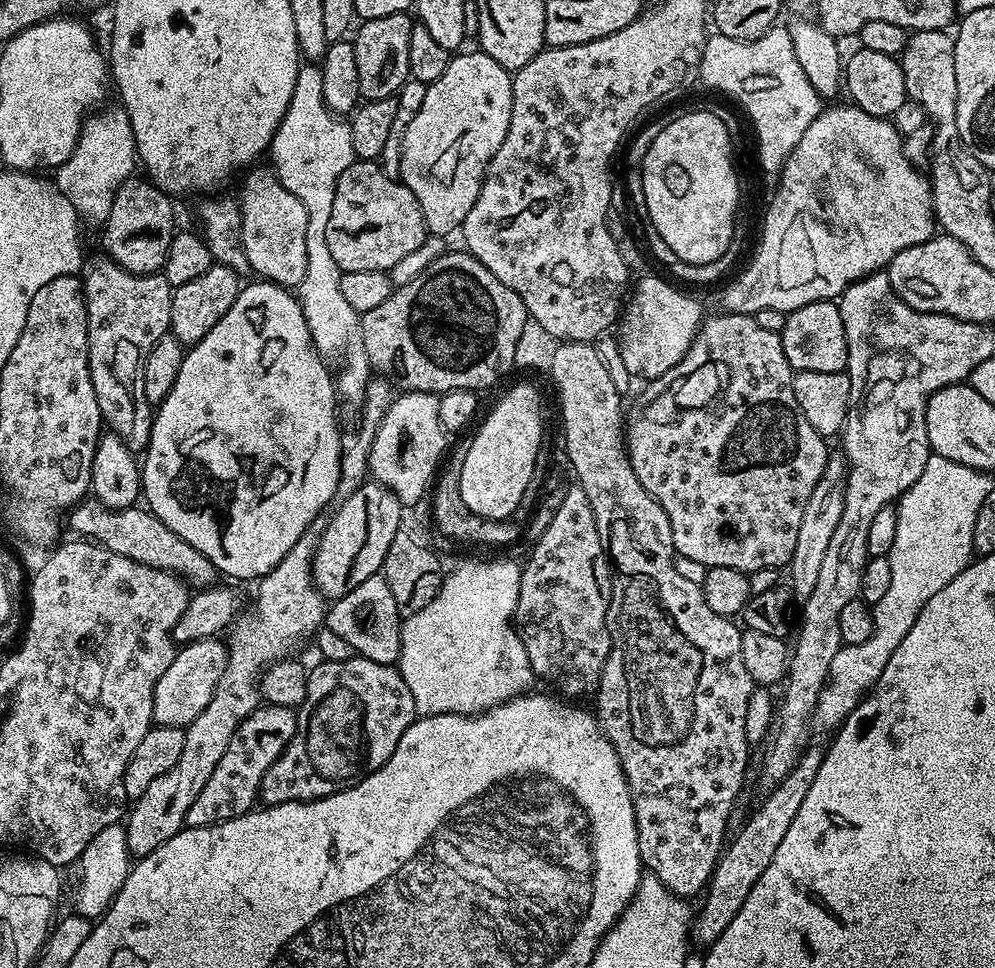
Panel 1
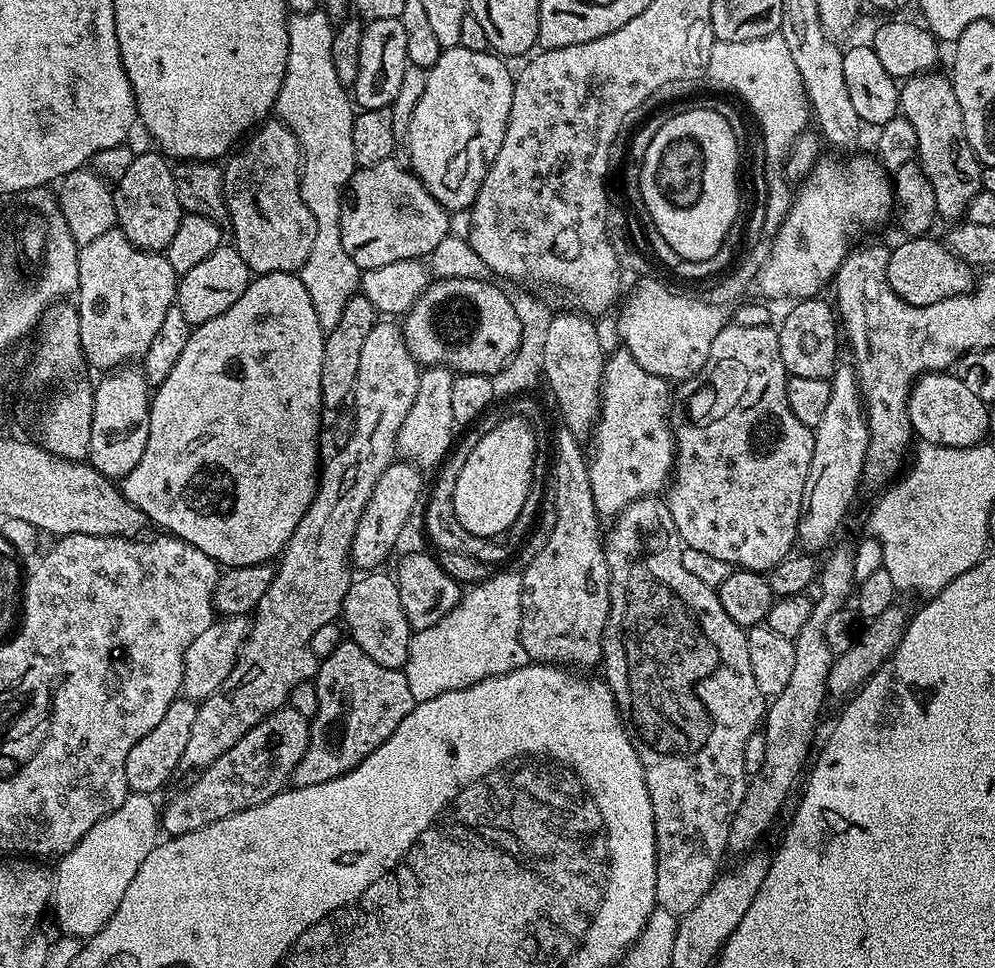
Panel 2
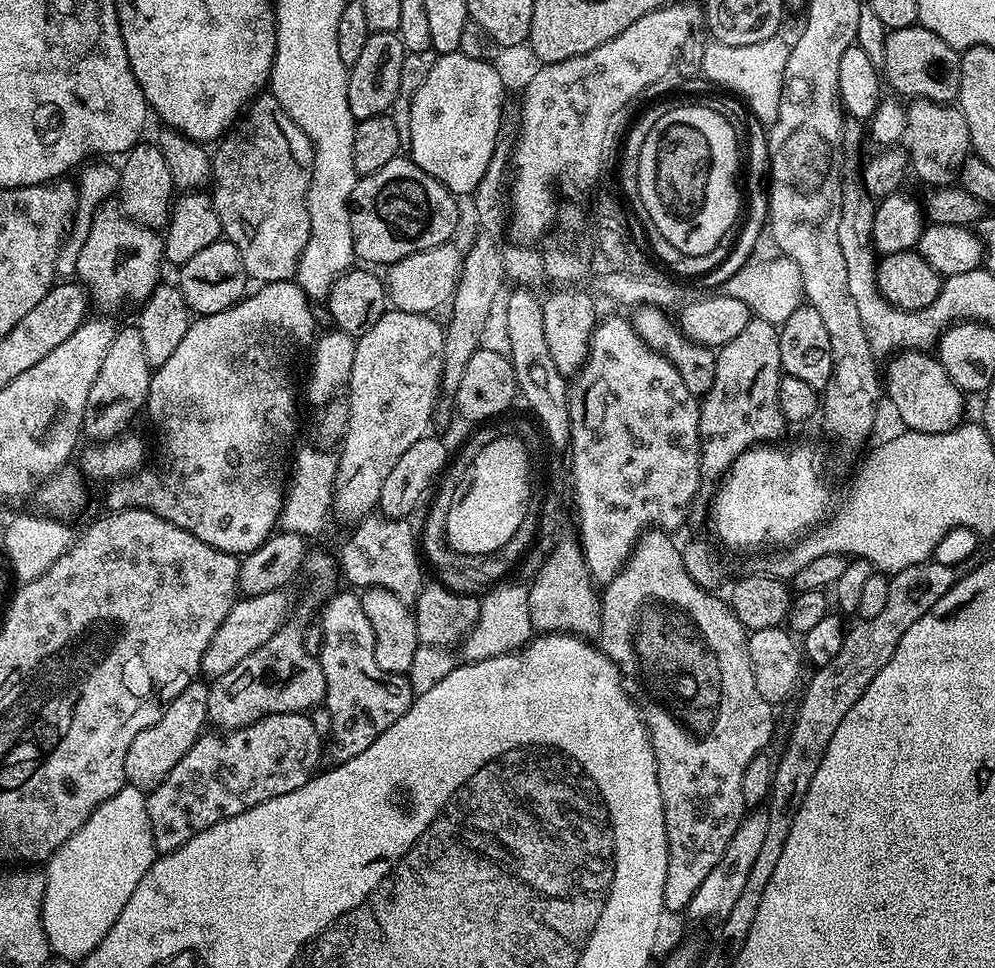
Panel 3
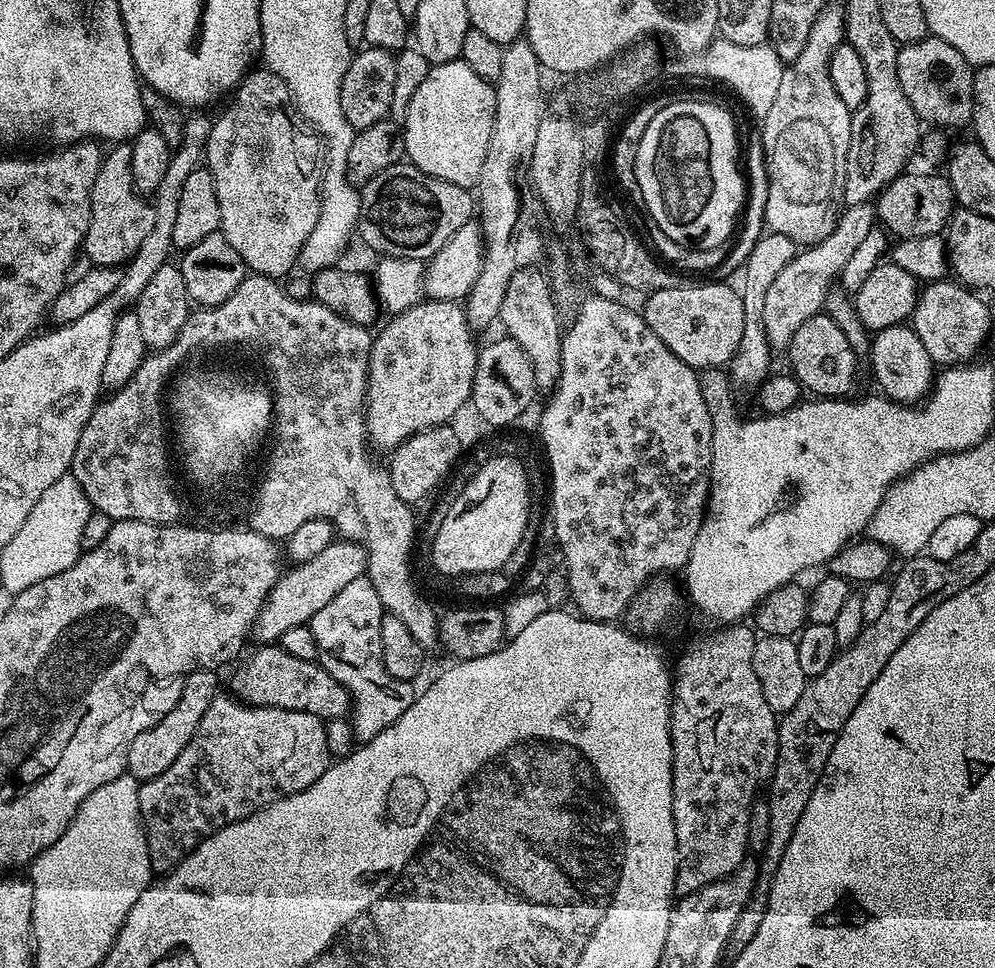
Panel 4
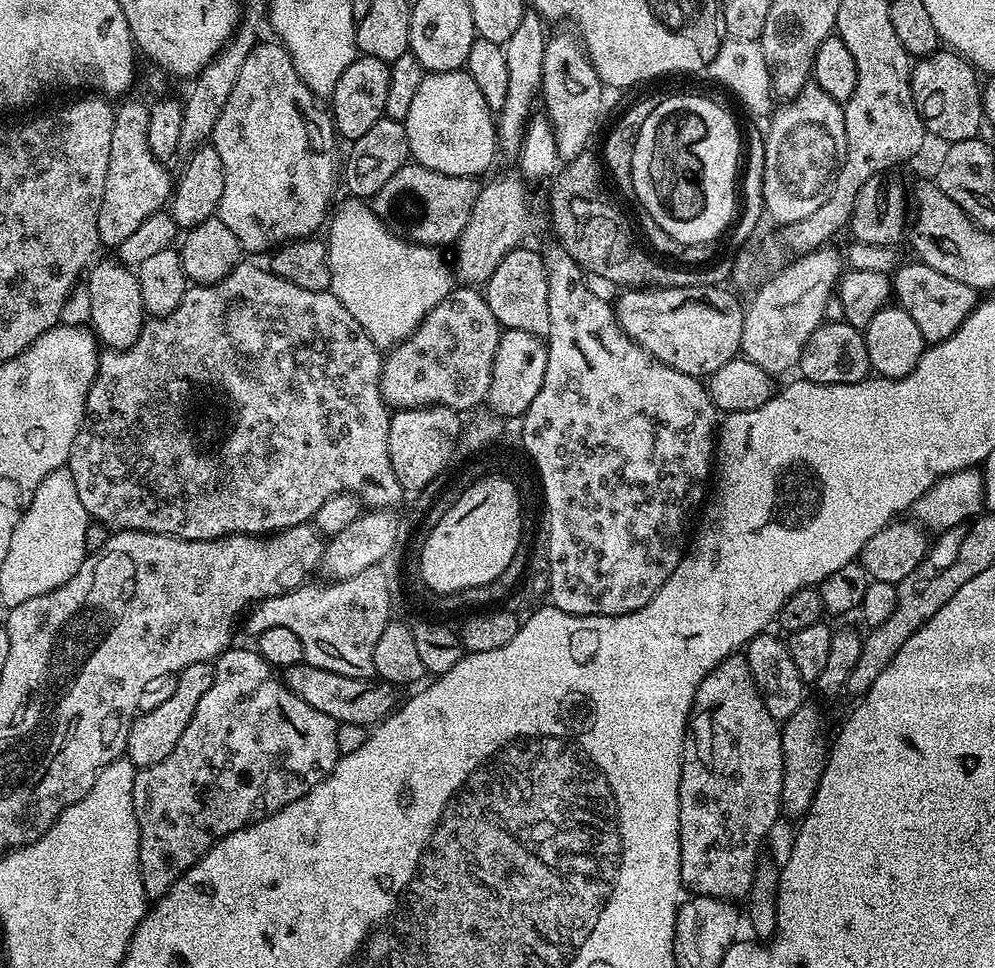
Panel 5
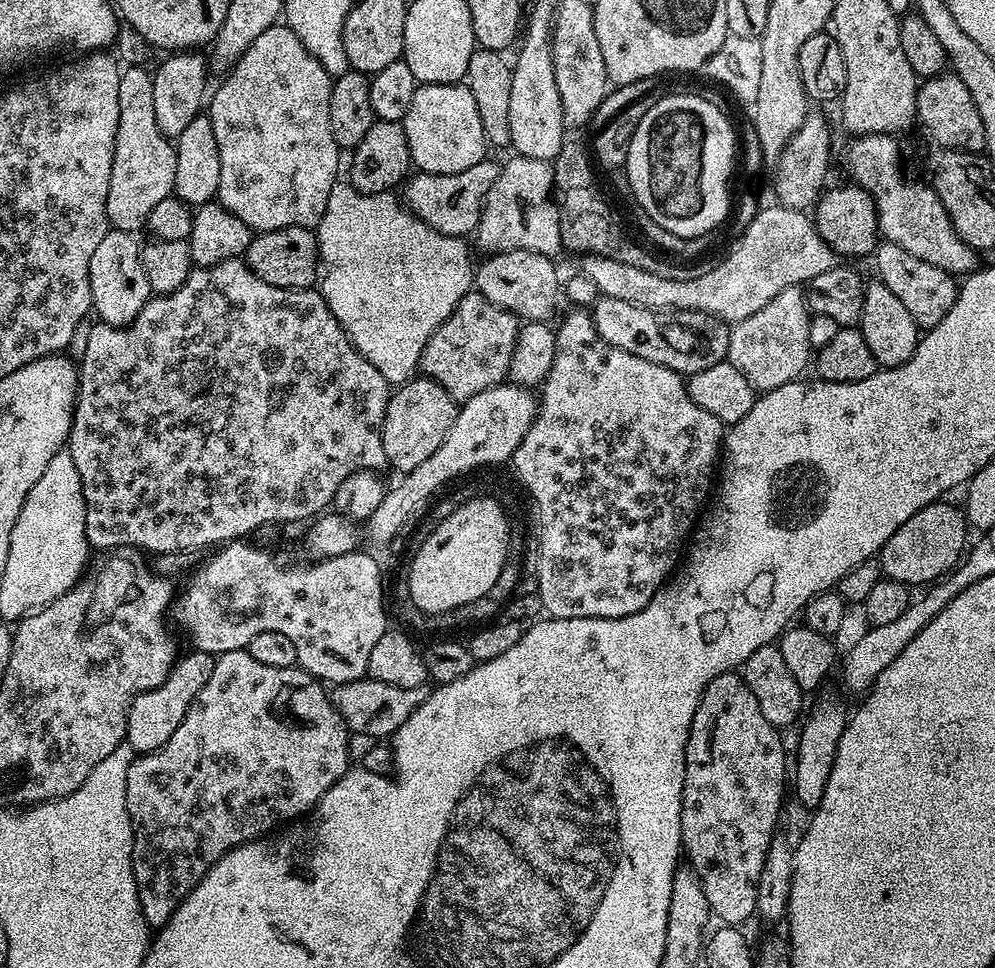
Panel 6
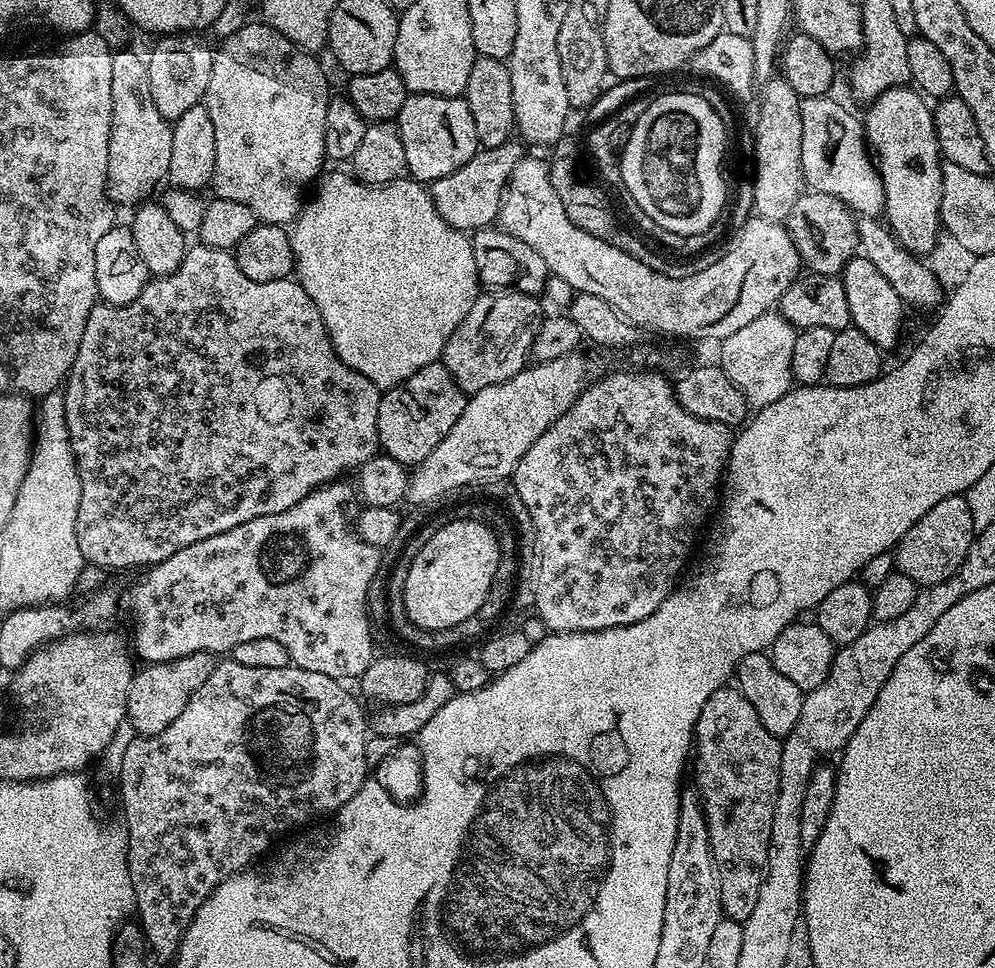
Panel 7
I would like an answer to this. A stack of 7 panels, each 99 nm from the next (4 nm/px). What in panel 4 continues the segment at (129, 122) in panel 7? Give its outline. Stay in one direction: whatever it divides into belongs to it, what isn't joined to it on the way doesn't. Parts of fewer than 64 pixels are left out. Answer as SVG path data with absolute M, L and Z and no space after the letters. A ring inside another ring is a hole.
M120 142L109 148L112 149L109 152L107 149L106 155L101 159L98 178L94 178L94 186L90 190L90 230L86 230L82 249L83 255L88 255L92 259L93 265L102 268L126 265L138 250L138 246L142 246L146 234L150 234L150 230L154 230L154 210L151 203L137 190L136 183L134 183L131 143Z

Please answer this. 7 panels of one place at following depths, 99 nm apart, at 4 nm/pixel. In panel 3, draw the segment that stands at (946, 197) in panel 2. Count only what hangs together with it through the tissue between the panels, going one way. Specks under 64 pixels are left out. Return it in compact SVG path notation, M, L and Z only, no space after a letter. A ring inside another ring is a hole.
M912 100L907 105L908 131L906 147L911 171L928 186L948 186L957 179L960 167L970 155L972 139L966 118L959 107L939 104L933 100Z

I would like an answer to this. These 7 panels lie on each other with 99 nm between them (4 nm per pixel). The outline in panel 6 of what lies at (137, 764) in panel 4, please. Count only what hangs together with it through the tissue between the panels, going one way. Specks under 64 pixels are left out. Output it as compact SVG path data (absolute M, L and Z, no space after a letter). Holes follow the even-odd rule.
M195 650L189 653L189 656L181 655L172 665L162 686L154 686L154 690L146 690L132 699L126 718L126 743L138 754L153 752L170 742L170 734L174 734L174 730L182 726L186 710L190 710L194 698L198 698L198 690L202 690L202 686L206 686L210 679L210 674L214 674L216 656L213 653Z

